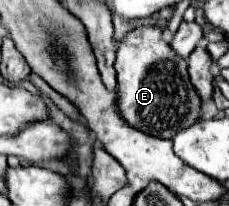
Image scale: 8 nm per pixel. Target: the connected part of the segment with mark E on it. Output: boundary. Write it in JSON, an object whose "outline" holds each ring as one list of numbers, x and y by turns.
{"outline":[[140,26,126,34,118,42,114,68,118,72,118,110,130,126,158,134,158,138,174,138,178,130,200,120,202,100,190,84,188,62,164,42,158,26]]}

